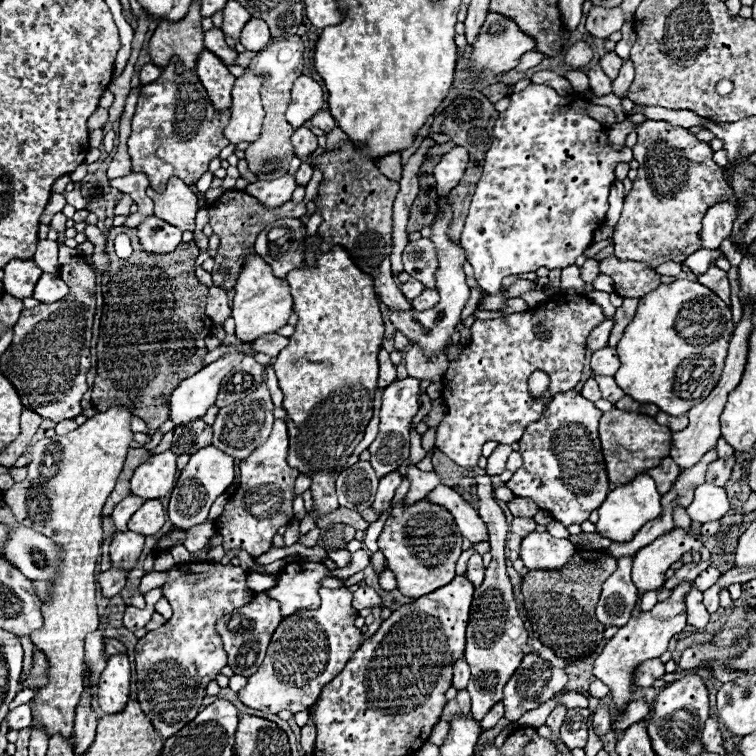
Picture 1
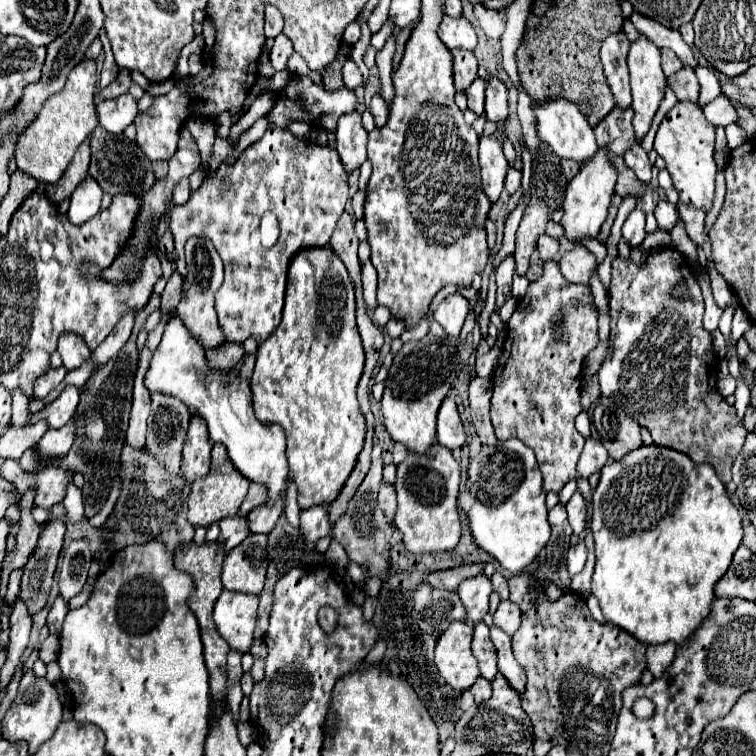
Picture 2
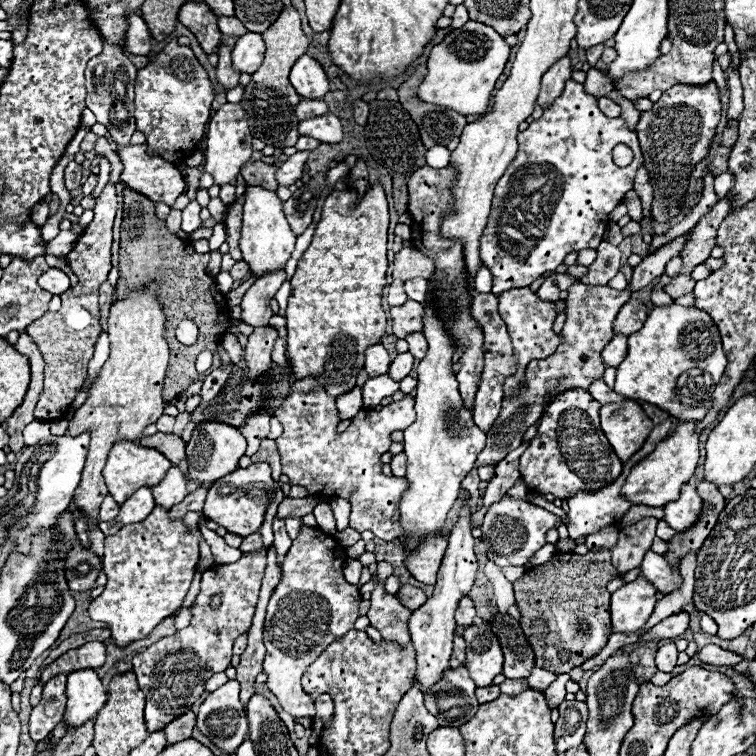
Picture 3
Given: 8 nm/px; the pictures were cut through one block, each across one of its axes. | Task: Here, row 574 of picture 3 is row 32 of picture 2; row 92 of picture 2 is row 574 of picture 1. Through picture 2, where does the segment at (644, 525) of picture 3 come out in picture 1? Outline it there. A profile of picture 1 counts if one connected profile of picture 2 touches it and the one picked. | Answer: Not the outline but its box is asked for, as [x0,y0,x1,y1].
[596,558,638,628]

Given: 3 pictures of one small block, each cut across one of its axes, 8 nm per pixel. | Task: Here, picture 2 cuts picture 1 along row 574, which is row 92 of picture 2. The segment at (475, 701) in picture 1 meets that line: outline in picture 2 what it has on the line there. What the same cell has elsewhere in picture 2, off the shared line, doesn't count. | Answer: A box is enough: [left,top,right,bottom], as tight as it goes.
[486,76,508,122]

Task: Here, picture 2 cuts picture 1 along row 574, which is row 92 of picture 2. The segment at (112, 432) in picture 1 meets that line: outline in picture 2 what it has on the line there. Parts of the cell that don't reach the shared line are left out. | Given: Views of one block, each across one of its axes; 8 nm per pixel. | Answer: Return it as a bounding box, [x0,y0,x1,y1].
[14,58,98,184]

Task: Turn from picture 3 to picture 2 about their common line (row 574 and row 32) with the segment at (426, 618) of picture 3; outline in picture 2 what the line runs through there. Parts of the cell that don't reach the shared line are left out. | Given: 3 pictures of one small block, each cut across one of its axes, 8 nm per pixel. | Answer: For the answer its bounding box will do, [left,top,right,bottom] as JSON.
[438,16,476,50]

